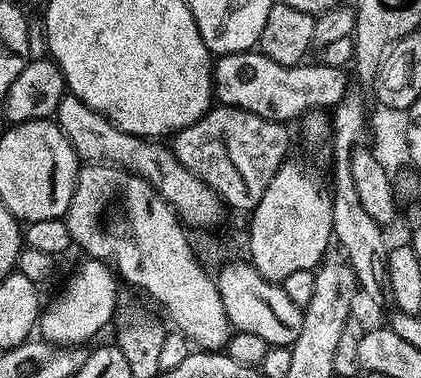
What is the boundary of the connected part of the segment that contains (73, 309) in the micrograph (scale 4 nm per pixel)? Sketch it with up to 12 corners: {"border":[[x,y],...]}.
{"border":[[93,257],[38,317],[51,344],[84,345],[111,320],[118,279]]}

